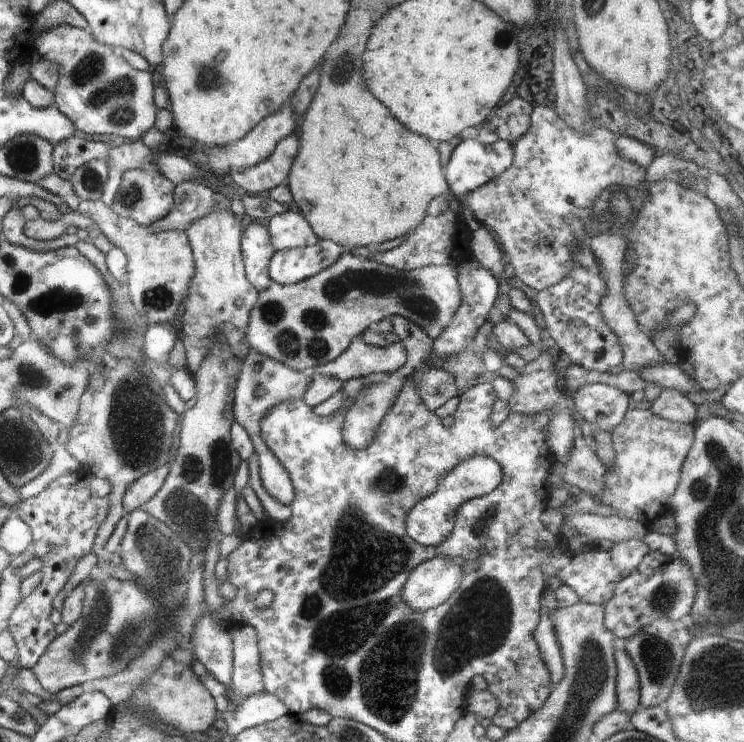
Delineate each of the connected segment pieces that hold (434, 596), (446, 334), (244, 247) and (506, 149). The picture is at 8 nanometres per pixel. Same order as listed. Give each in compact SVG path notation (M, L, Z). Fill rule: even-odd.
M436 555L410 572L401 595L412 610L426 612L448 600L464 577L458 561Z
M465 263L456 270L459 274L459 283L463 292L463 303L459 311L453 316L452 321L434 340L433 348L438 352L452 352L458 349L461 351L466 347L472 348L478 330L490 319L489 312L495 306L500 291L503 290L498 288L498 283L492 273L482 266Z
M248 224L241 234L241 251L246 278L258 292L266 290L274 282L269 275L269 262L275 253L267 226Z
M462 138L461 142L452 151L444 174L448 186L451 188L453 194L458 197L459 208L462 212L464 222L471 231L478 230L483 225L476 216L474 216L474 212L470 212L470 209L462 204L462 198L464 198L468 192L480 188L482 184L490 182L490 180L502 174L507 168L510 168L510 165L513 163L513 156L513 145L502 139L497 140L494 144L482 144L478 142L478 139Z

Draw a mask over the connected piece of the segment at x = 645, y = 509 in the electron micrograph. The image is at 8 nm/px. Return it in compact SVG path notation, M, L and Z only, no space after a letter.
M650 409L627 410L622 422L611 430L613 447L616 451L614 464L603 476L603 487L594 498L601 505L610 507L619 517L632 519L643 524L643 528L652 529L652 522L659 517L672 515L671 496L674 494L679 480L681 468L695 437L692 424L678 424L656 416Z

